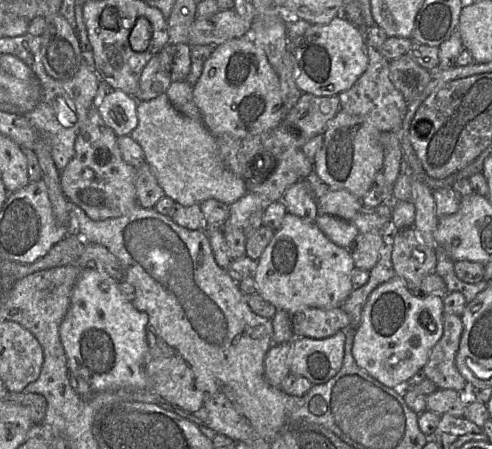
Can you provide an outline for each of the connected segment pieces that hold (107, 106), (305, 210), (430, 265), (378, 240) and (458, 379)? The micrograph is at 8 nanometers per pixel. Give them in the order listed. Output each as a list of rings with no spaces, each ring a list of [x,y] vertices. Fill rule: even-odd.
[[[114,90],[102,98],[97,97],[94,105],[116,136],[130,135],[138,125],[138,101],[123,91]]]
[[[300,180],[290,186],[281,201],[289,213],[306,222],[315,222],[318,216],[317,200],[307,180]]]
[[[414,226],[394,232],[392,265],[396,275],[405,282],[409,291],[418,291],[421,281],[435,273],[436,264],[436,250],[425,244]]]
[[[359,232],[346,249],[350,252],[356,268],[370,271],[377,264],[384,244],[385,237],[382,232]]]
[[[444,312],[444,331],[440,340],[431,349],[429,358],[423,367],[426,378],[431,380],[440,389],[452,389],[457,392],[467,392],[469,398],[470,384],[463,378],[456,367],[455,358],[459,348],[463,323],[461,316]]]

